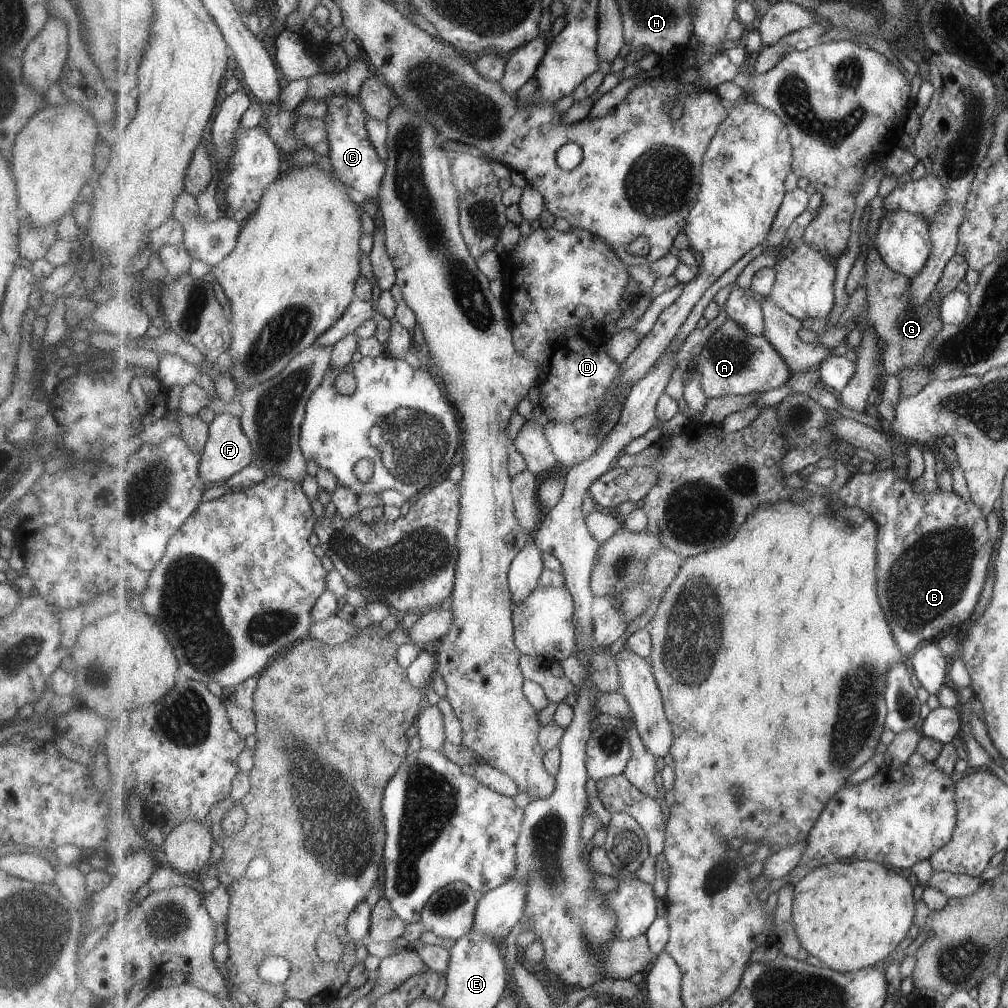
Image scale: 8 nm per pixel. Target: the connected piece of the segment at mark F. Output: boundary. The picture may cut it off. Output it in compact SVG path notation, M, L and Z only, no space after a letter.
M217 412L209 424L208 439L205 443L202 461L199 467L201 478L206 484L225 484L234 474L252 464L254 450L249 437L242 429L240 418L230 413Z

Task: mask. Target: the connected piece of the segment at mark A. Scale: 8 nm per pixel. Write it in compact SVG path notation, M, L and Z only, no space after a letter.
M729 318L707 340L697 365L702 370L702 387L709 399L767 392L783 386L793 375L783 356L764 335L752 335Z

